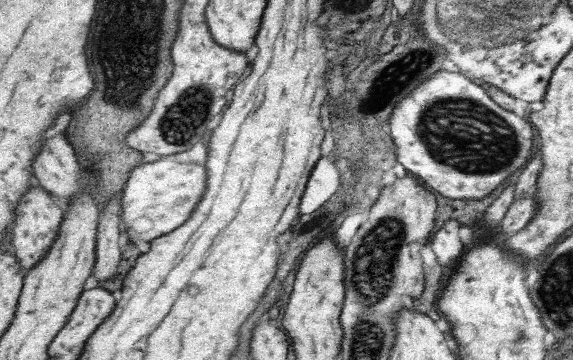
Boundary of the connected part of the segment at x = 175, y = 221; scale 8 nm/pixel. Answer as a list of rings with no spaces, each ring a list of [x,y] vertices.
[[[163,156],[160,160],[153,163],[140,164],[132,170],[128,184],[124,189],[122,197],[122,214],[120,215],[124,228],[125,238],[131,242],[138,240],[152,242],[158,237],[167,235],[171,232],[176,232],[181,228],[189,217],[196,212],[197,207],[203,200],[205,191],[208,188],[209,170],[206,164],[201,163],[181,163],[173,157]]]

